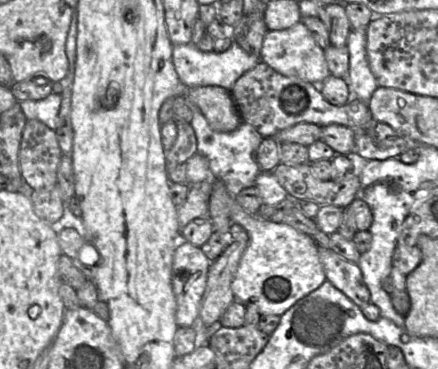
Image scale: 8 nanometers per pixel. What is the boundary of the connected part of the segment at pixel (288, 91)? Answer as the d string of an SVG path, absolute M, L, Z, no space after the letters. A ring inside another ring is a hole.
M262 61L244 73L230 92L241 120L253 126L262 137L274 137L279 131L299 123L313 123L322 127L339 124L353 128L373 120L367 102L351 98L342 106L332 105L323 97L319 85L284 76Z

